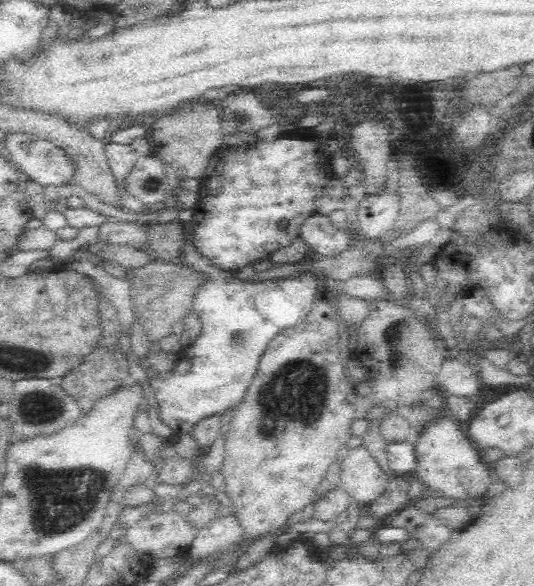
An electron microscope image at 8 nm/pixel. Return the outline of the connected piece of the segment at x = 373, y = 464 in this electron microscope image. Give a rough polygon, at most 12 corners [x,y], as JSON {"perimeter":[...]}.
{"perimeter":[[361,447],[343,461],[341,489],[365,507],[390,482]]}

